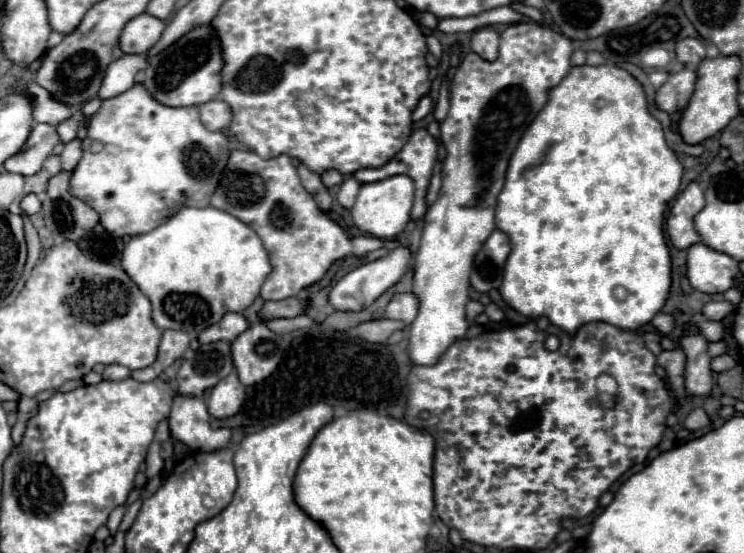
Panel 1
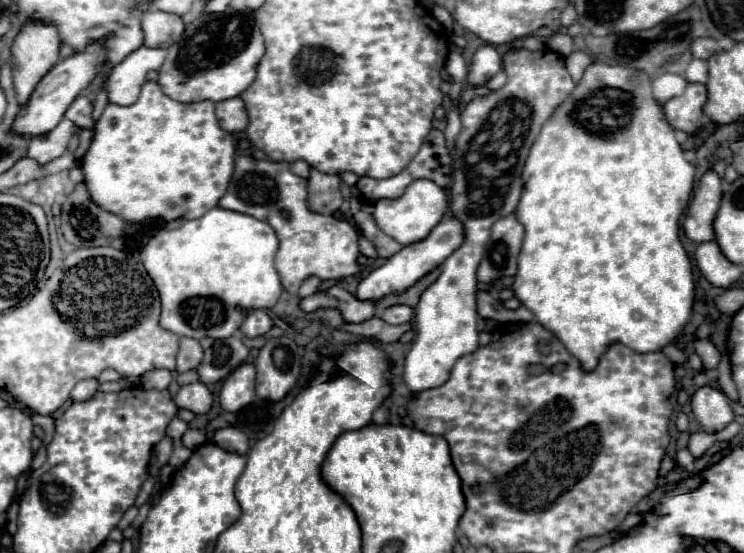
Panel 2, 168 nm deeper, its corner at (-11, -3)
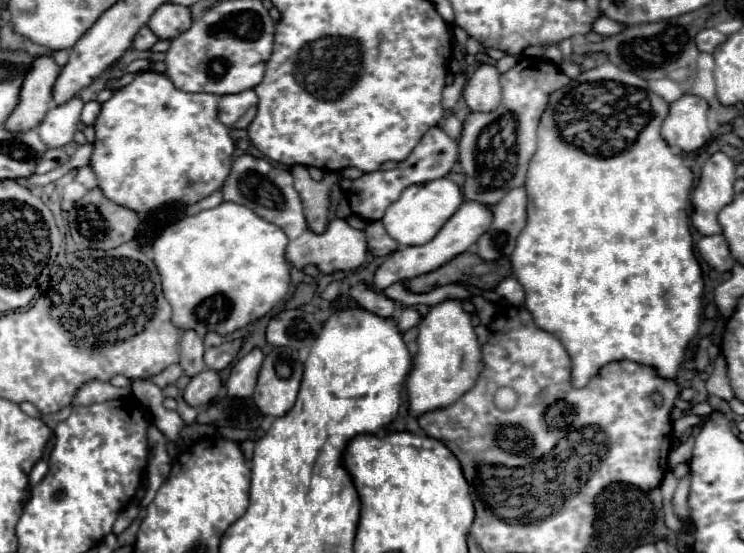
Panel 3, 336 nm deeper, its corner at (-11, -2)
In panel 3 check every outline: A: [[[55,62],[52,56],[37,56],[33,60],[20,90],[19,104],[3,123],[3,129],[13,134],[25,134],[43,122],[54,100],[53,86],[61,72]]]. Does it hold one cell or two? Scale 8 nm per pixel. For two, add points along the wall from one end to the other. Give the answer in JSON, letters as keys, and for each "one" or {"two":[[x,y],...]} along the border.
{"A":"one"}

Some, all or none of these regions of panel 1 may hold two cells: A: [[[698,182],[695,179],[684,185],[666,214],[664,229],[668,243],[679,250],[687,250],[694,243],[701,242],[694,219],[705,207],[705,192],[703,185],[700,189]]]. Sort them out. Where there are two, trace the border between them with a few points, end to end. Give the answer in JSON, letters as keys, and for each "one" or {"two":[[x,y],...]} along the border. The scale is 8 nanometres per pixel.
{"A":"one"}

